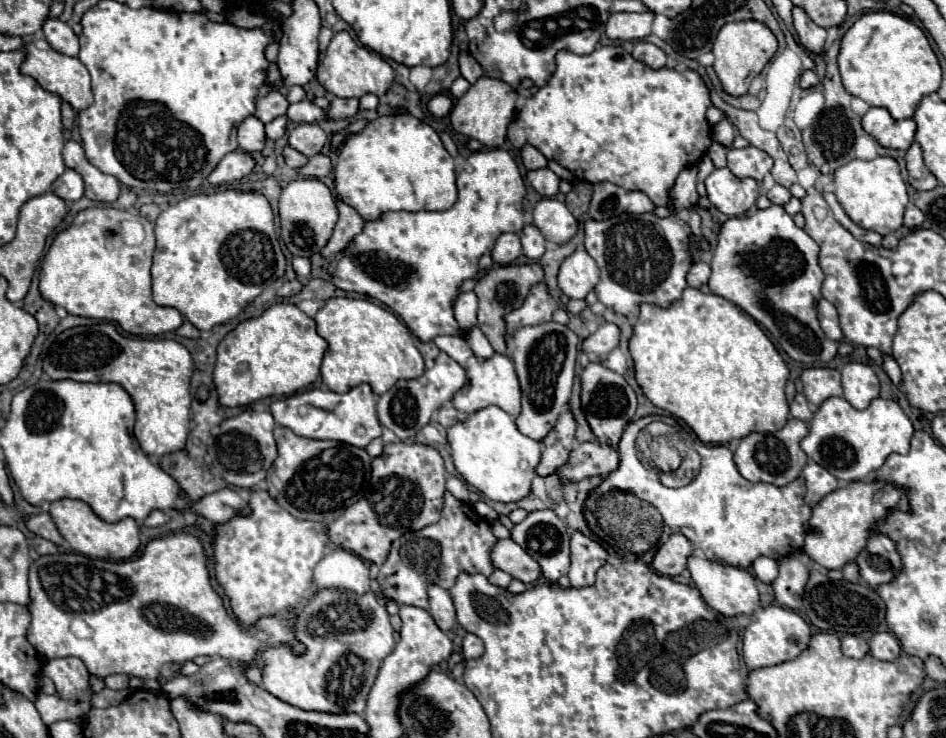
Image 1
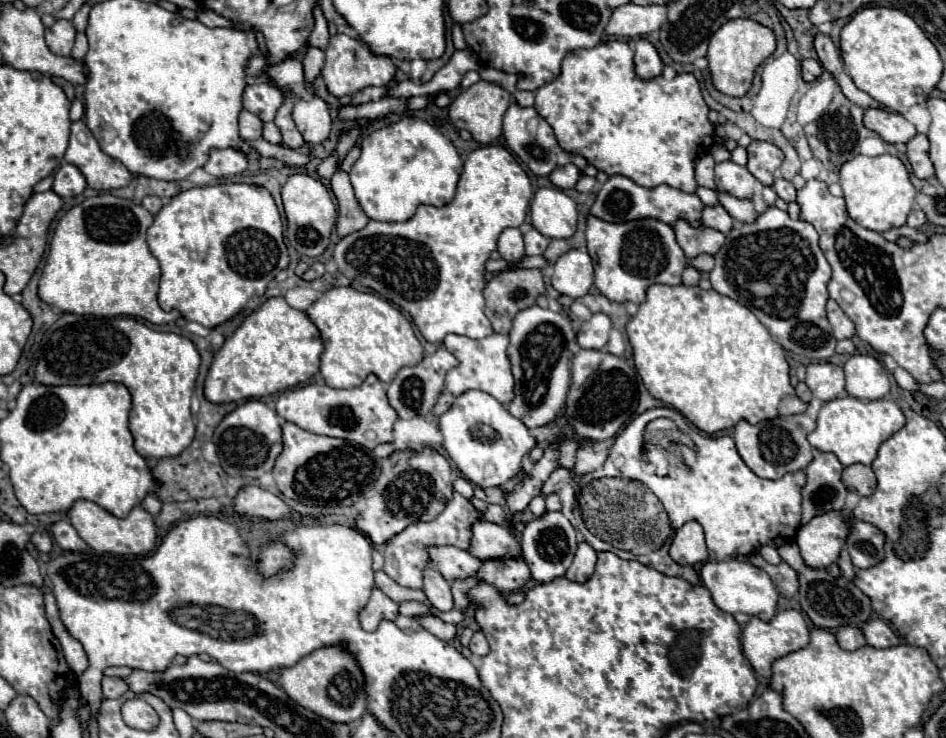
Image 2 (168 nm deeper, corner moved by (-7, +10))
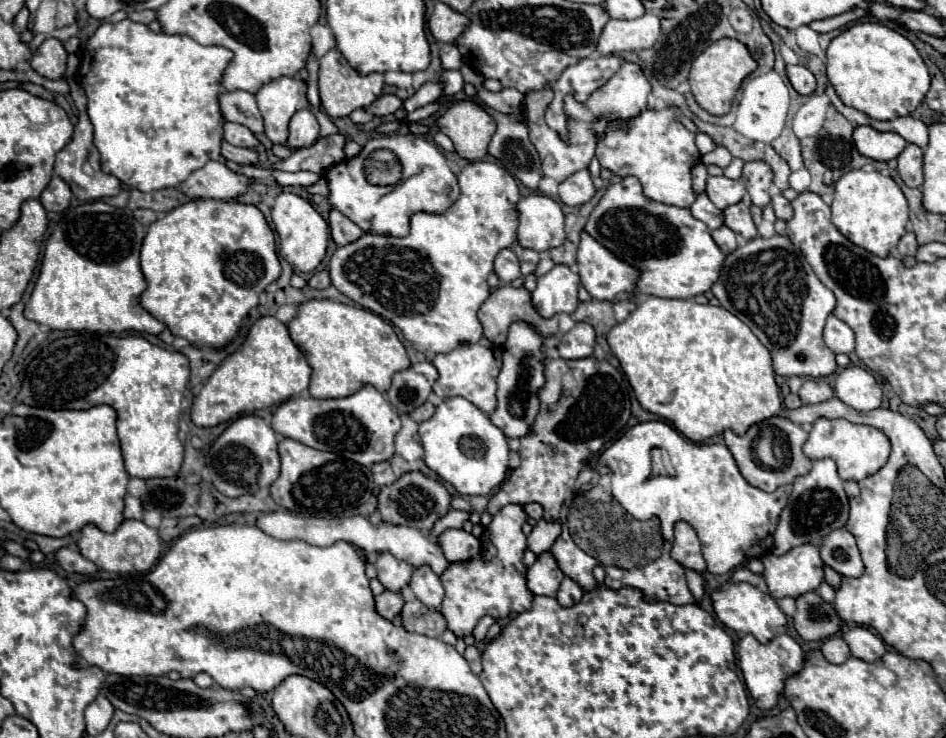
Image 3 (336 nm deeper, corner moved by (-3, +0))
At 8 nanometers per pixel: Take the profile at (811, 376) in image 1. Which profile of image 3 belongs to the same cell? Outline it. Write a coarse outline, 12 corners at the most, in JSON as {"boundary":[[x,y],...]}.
{"boundary":[[805,379],[799,389],[803,405],[829,401],[833,389],[821,379]]}

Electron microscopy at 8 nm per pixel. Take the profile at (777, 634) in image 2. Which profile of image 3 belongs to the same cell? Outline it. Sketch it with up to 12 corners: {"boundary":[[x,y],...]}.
{"boundary":[[789,633],[769,643],[745,635],[737,665],[761,709],[775,707],[785,679],[803,667]]}

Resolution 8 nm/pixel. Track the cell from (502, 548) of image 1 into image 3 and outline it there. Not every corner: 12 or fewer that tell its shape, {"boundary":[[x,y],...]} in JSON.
{"boundary":[[449,529],[439,545],[449,563],[481,555],[481,541]]}

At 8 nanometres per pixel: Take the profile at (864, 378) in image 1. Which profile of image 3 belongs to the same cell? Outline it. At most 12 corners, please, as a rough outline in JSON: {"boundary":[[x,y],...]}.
{"boundary":[[845,367],[835,395],[857,411],[881,407],[881,387],[863,367]]}

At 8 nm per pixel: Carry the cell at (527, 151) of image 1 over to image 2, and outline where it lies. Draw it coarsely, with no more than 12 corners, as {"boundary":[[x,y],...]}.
{"boundary":[[515,101],[503,137],[509,151],[537,177],[565,163],[585,169],[565,153],[549,123]]}

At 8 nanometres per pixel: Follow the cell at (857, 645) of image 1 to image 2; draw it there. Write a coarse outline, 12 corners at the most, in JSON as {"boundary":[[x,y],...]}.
{"boundary":[[839,627],[837,643],[847,651],[865,645],[861,629]]}

